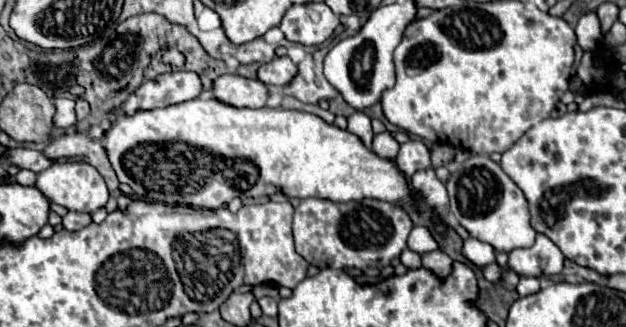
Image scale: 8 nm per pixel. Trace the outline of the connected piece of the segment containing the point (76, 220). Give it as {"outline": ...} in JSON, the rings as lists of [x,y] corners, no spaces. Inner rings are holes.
{"outline":[[[69,211],[65,217],[63,217],[63,227],[67,231],[79,231],[83,227],[87,227],[91,223],[91,215],[89,213],[75,213],[75,211]]]}

